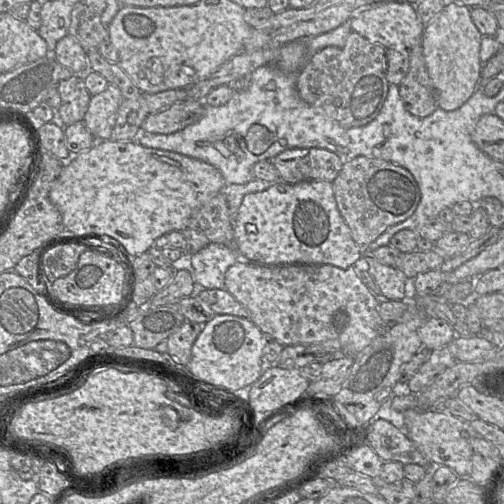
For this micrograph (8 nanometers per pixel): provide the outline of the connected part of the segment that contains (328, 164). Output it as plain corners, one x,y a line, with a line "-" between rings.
317,147
285,150
269,161
277,169
279,180
288,184
332,182
343,166
335,153

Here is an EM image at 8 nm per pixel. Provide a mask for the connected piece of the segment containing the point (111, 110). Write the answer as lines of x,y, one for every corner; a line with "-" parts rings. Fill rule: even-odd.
109,82
104,91
91,97
84,124
97,140
111,139
120,104
121,90

